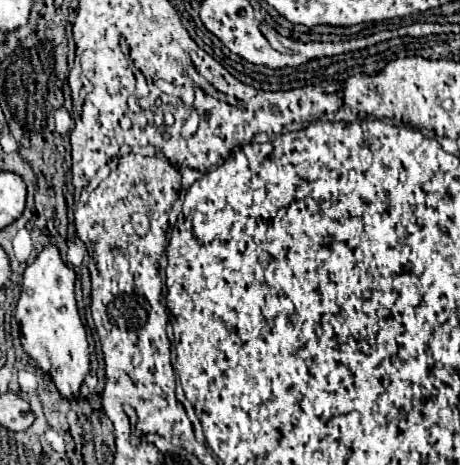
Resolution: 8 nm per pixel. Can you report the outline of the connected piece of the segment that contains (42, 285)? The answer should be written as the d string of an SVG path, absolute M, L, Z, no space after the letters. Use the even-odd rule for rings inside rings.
M54 244L44 246L44 250L36 256L32 264L24 270L24 280L22 280L22 292L20 300L16 306L16 320L20 322L20 342L28 356L40 364L44 372L50 372L52 368L56 374L52 376L56 388L60 394L68 400L72 400L78 394L80 384L84 382L86 374L90 372L90 352L88 352L88 340L86 340L86 328L80 320L76 298L74 298L74 282L76 282L76 272L68 268Z

